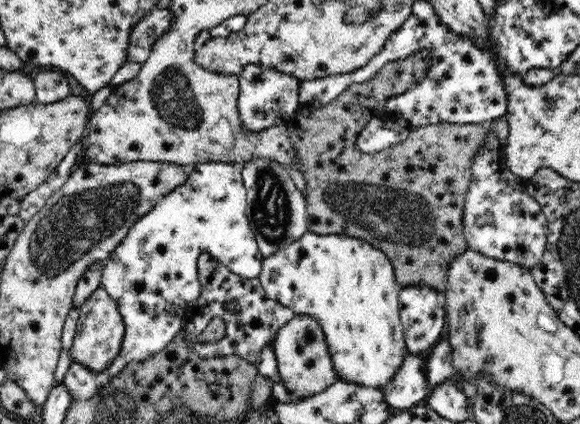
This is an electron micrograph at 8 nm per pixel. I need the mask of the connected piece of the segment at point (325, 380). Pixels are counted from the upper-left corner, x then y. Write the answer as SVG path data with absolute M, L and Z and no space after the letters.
M297 315L283 325L273 342L280 382L295 400L307 400L333 386L338 375L335 372L324 331L316 319Z

